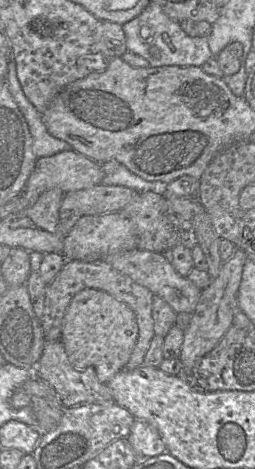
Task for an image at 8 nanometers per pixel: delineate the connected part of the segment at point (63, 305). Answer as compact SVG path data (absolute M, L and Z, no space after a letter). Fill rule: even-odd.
M66 260L56 277L47 284L44 313L41 319L45 341L57 341L61 339L62 323L69 303L74 295L87 288L103 290L116 299L126 303L132 309L137 320L139 332L134 350L125 369L130 371L142 366L145 355L150 347L151 340L155 336L154 321L152 317L152 300L154 294L148 288L139 285L130 277L114 269L103 260L94 262Z

